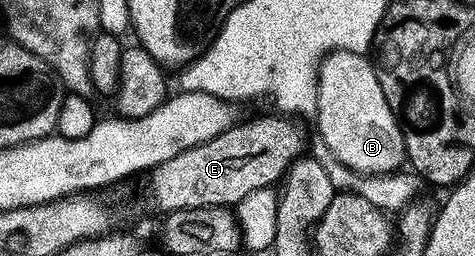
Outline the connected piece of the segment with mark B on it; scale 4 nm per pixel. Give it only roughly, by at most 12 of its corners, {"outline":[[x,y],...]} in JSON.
{"outline":[[323,57],[315,119],[343,165],[383,175],[404,136],[374,63]]}

